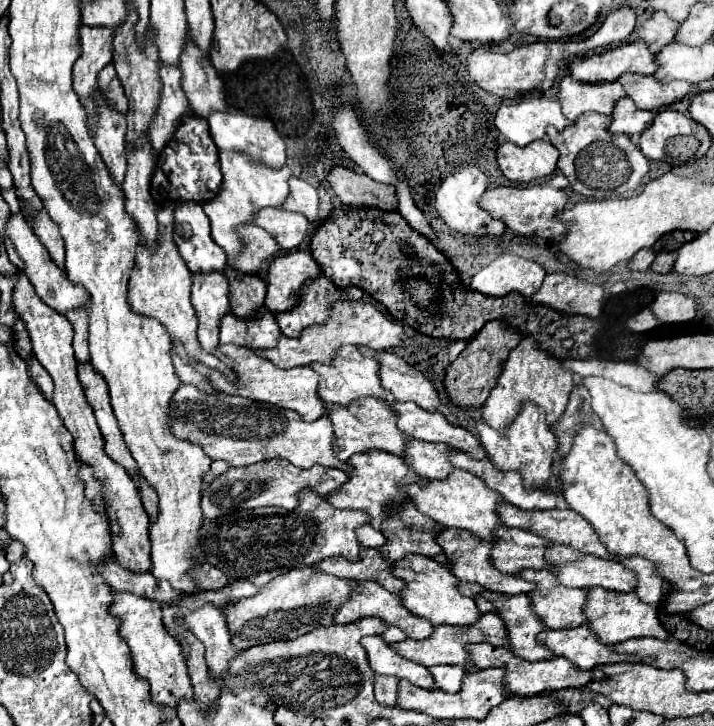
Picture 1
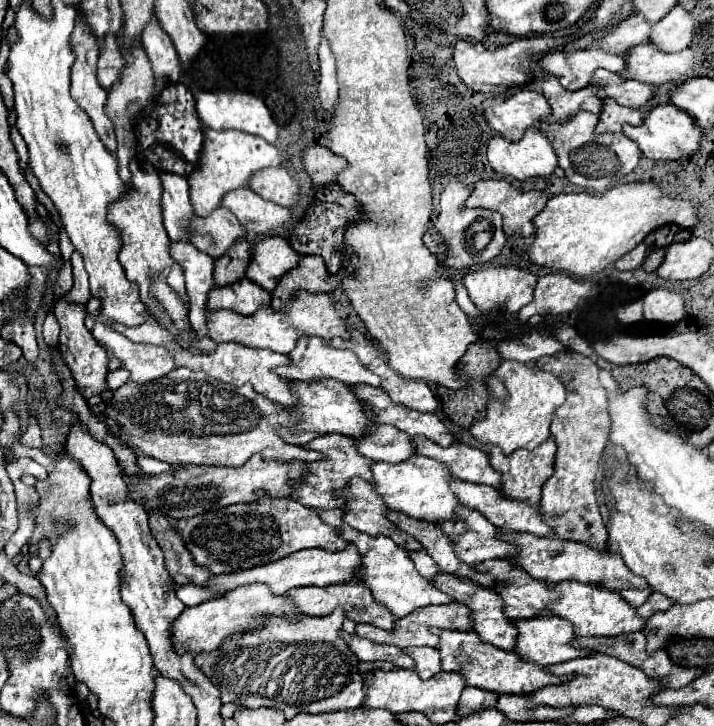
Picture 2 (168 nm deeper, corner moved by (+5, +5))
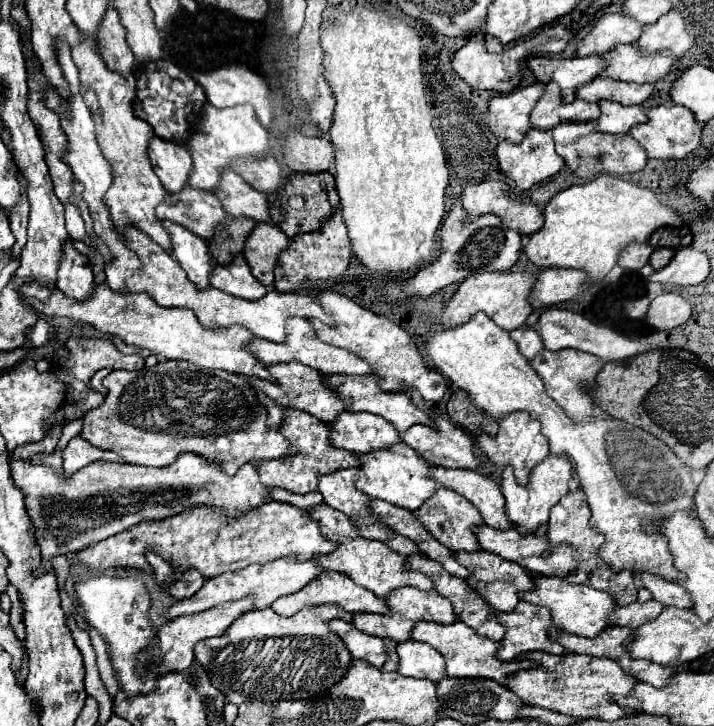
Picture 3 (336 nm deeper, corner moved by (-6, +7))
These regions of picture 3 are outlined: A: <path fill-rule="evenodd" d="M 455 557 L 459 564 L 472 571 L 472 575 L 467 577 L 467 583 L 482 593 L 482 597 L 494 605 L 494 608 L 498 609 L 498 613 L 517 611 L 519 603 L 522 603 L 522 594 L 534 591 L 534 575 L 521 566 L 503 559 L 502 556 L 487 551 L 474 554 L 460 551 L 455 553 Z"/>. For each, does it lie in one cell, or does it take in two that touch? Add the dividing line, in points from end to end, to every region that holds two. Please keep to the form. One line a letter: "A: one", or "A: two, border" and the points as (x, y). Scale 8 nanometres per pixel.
A: one

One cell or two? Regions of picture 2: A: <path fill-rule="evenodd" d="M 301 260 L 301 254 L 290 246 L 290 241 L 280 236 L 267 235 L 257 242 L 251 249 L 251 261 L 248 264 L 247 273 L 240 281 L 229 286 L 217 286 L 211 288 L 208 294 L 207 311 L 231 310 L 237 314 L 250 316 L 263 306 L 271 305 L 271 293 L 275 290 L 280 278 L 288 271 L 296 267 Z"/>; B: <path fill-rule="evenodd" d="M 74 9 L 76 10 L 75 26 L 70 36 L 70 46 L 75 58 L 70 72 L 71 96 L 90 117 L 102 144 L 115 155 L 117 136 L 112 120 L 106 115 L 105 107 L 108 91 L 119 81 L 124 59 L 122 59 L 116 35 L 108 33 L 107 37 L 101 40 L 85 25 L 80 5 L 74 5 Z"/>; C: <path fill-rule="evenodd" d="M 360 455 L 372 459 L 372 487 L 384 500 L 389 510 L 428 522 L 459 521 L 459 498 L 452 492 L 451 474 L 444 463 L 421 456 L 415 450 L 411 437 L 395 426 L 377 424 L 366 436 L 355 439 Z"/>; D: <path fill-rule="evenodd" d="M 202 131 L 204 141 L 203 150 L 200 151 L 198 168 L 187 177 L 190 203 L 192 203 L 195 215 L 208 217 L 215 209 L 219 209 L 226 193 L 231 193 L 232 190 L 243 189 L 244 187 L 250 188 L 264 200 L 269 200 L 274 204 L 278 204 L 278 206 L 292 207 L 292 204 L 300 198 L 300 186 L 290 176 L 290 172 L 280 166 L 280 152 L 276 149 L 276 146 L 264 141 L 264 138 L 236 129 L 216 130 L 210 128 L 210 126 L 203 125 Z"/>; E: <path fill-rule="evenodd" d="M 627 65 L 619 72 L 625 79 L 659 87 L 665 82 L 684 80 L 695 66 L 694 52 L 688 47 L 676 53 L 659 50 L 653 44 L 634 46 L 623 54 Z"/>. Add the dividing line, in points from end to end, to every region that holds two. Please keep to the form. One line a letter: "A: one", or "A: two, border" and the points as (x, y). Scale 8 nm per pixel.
A: two, border (245, 277), (258, 284), (270, 293)
B: two, border (102, 40), (96, 63), (96, 78), (107, 91)
C: two, border (416, 453), (414, 452), (401, 461), (377, 460), (373, 462)
D: two, border (279, 166), (261, 168), (247, 180), (247, 186)
E: one

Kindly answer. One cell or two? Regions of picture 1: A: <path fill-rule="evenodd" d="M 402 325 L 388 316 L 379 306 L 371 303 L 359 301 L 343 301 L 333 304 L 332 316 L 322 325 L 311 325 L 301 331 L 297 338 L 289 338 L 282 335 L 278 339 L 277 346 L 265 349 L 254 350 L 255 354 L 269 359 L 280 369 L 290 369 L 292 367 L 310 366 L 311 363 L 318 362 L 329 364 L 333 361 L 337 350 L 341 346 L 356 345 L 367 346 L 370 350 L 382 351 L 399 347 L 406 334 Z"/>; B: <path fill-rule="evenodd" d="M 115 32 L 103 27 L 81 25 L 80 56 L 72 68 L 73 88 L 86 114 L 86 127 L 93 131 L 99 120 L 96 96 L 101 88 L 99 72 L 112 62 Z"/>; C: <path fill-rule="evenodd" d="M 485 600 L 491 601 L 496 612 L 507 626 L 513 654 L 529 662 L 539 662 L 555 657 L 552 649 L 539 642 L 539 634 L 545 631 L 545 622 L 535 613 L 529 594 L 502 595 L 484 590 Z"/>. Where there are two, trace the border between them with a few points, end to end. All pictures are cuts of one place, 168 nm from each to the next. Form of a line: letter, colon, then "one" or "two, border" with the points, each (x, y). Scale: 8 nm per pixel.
A: one
B: one
C: one

